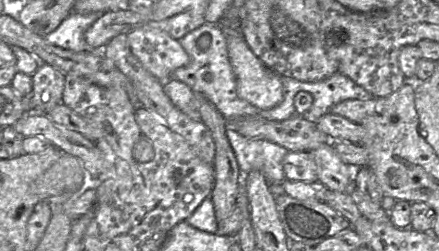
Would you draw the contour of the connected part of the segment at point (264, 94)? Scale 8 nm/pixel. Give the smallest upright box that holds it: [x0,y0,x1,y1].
[226,36,284,110]

